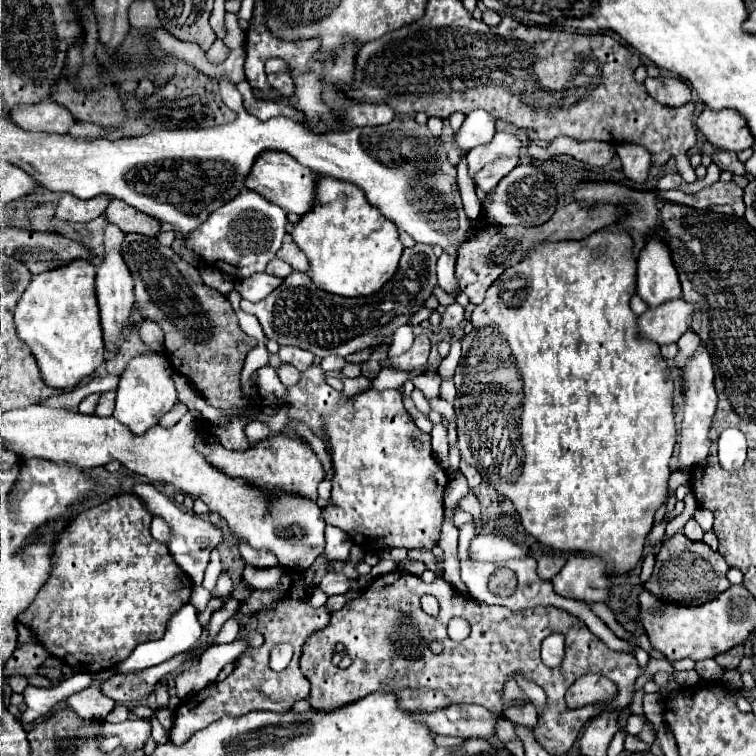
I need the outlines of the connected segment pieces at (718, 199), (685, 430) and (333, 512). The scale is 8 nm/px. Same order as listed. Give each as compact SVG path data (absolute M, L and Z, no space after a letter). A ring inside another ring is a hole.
M716 182L708 188L702 188L696 194L684 194L680 190L660 190L660 198L670 204L680 206L692 206L692 208L708 208L712 204L728 204L738 216L744 216L744 202L742 202L742 188L738 188L734 182Z
M700 346L700 350L696 352L694 358L690 358L688 368L684 370L690 386L684 394L684 418L682 418L682 430L680 430L680 452L678 458L680 462L684 462L688 468L698 464L700 460L704 460L710 452L710 440L708 440L708 432L710 432L710 422L716 410L716 390L712 386L712 362L708 358L708 352L704 350L704 346Z
M314 364L310 370L302 372L302 378L296 386L288 390L288 414L294 420L306 422L316 436L328 440L332 446L334 458L334 478L332 478L332 496L330 506L324 508L324 520L330 526L336 526L348 534L348 538L366 552L380 552L388 546L404 548L426 548L432 550L432 538L440 532L444 518L444 488L448 476L442 466L436 462L430 446L430 434L424 434L416 428L408 416L402 396L398 390L366 390L352 398L346 398L342 392L326 384L324 370ZM412 440L422 440L422 448L416 448Z

